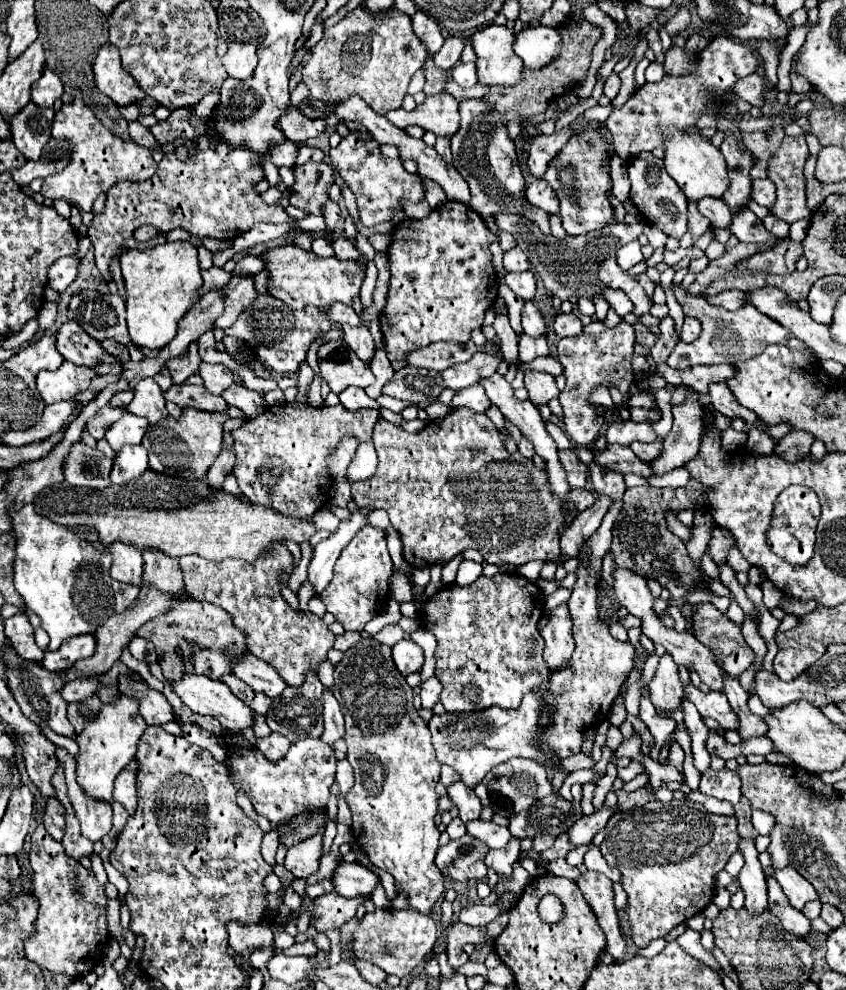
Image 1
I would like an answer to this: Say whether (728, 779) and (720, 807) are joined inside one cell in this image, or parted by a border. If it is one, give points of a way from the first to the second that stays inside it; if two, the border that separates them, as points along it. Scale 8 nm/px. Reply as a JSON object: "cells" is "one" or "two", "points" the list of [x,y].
{"cells":"two","points":[[699,790],[705,795],[715,797],[715,799],[728,801],[729,803],[732,803],[735,806]]}

